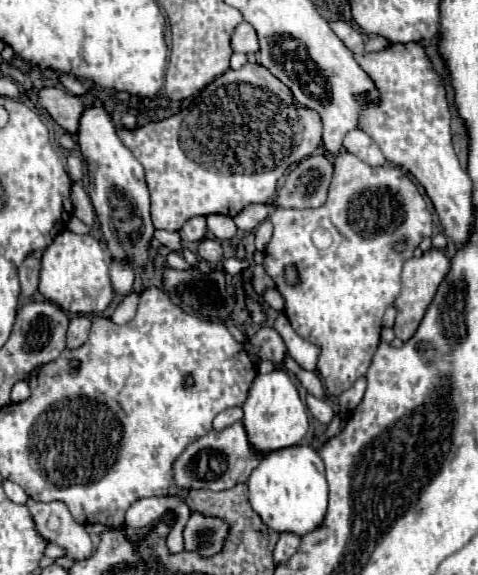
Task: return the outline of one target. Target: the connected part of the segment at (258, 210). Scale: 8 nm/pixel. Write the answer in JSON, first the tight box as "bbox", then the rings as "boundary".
{"bbox":[235,205,269,231],"boundary":[[[249,205],[241,213],[235,215],[235,225],[243,231],[253,231],[261,221],[269,217],[269,205]]]}

